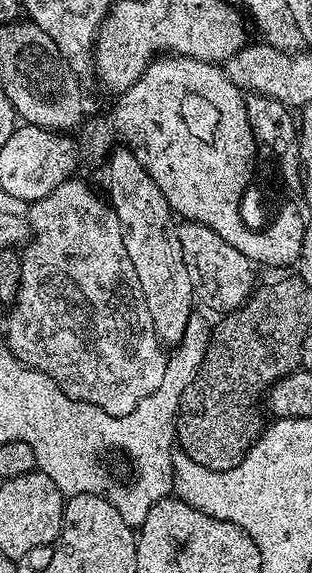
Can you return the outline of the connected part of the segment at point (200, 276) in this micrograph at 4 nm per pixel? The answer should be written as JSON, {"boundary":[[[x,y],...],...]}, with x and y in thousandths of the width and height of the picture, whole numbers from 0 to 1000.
{"boundary":[[[567,387],[564,412],[583,455],[596,462],[596,483],[609,483],[619,517],[638,527],[644,522],[660,534],[683,536],[702,546],[753,543],[795,527],[795,517],[808,513],[824,492],[821,480],[808,475],[814,461],[804,452],[763,442],[750,428],[712,421],[699,407],[644,389]]]}

